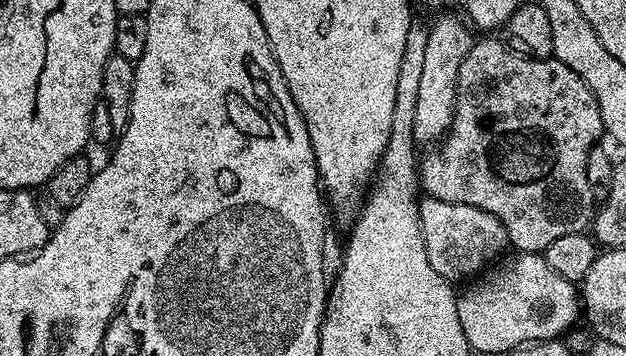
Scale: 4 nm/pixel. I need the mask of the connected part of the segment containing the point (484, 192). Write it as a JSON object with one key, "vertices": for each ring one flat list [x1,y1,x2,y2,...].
{"vertices":[[495,36,484,38,487,38,484,42,476,41,472,45,469,56,465,56,465,60,461,63,457,76,455,115,451,121,451,129,447,131,445,137,435,148,439,150,425,155,424,158,422,155,417,166,417,182,426,197,457,204,469,204,473,208,481,208,485,212,497,216,497,220,501,220,501,224,505,228,508,243,512,247,516,246,516,251,524,254,539,254,546,250,549,244,553,244,553,240,558,240,561,236,569,236,569,232,584,233,592,225,597,198,591,192,589,176,585,176,585,164,589,160,589,152,598,143,595,141,601,136,604,137,605,134,601,120,601,108,597,108,597,100,591,89,585,84,585,80,581,80,581,76,577,76,577,72,573,72,573,68,561,64,554,56,532,58,525,54,518,54,506,41,498,42]]}

